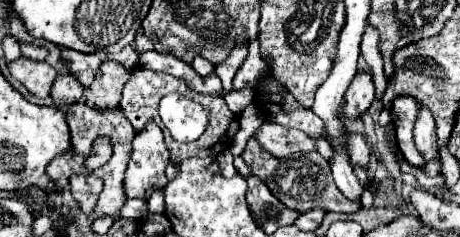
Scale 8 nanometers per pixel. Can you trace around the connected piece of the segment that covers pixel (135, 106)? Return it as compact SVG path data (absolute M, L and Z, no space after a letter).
M135 68L121 96L121 110L135 130L141 130L149 120L155 120L161 126L159 102L169 92L183 92L183 96L191 98L189 88L183 86L183 80L163 72Z

